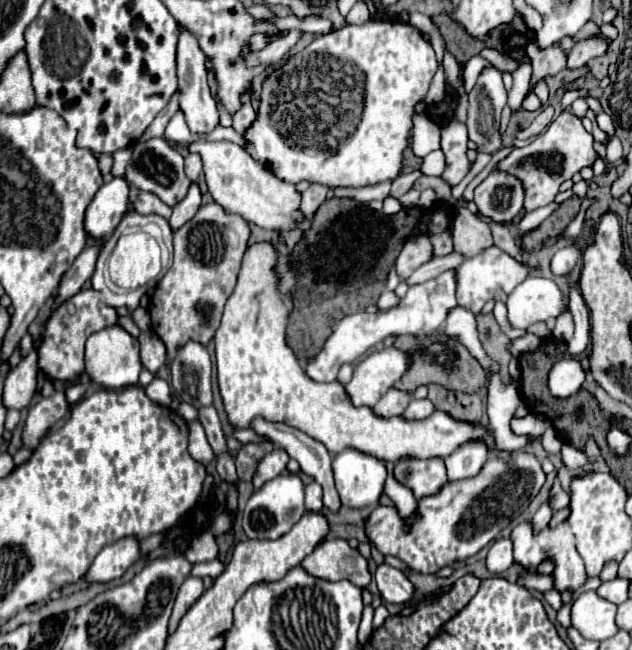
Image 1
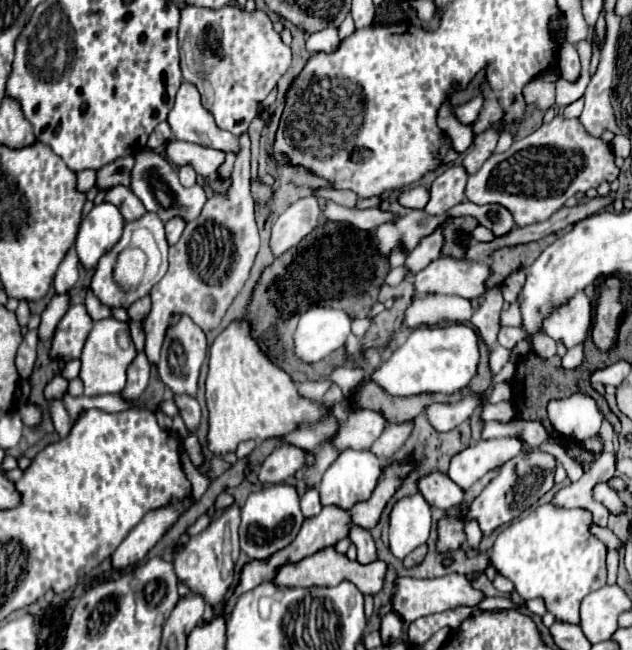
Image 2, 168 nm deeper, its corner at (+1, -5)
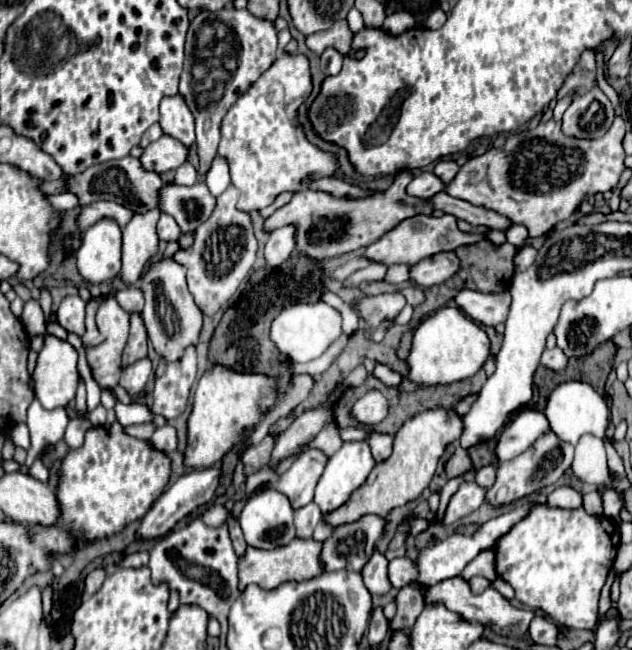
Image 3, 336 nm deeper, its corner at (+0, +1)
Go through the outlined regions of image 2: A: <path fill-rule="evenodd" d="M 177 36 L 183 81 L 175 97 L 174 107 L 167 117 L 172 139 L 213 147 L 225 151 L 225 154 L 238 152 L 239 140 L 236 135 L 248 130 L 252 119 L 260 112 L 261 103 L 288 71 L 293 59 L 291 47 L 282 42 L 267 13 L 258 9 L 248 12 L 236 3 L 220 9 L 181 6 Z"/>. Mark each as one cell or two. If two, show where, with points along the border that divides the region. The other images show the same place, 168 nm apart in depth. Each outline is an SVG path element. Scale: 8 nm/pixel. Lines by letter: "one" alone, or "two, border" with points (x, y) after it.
A: two, border (183, 80), (191, 82), (196, 87), (201, 104), (211, 114), (215, 123), (235, 135)

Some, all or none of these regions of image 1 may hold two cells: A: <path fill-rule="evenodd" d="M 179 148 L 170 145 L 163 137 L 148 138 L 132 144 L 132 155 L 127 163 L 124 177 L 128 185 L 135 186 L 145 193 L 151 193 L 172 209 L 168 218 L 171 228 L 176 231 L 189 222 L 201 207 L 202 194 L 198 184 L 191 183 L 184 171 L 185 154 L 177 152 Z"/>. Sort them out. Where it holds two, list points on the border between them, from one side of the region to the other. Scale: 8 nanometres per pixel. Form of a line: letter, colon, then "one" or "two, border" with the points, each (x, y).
A: two, border (192, 183), (186, 195), (172, 209)

